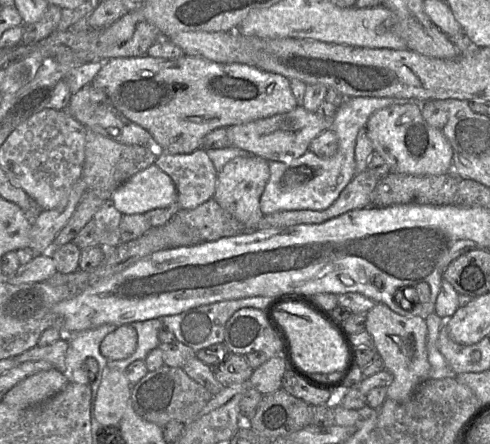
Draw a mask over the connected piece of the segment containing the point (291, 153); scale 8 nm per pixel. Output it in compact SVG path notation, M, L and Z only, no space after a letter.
M298 105L290 112L277 114L243 124L227 127L230 146L247 151L268 161L290 161L309 150L310 142L321 132L332 127L333 119L309 112Z

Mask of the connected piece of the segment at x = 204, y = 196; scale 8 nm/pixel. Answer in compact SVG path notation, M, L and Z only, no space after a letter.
M206 149L189 154L157 151L155 165L173 180L180 209L191 210L213 198L218 172Z

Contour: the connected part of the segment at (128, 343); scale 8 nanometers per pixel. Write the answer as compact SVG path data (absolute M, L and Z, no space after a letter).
M124 324L107 334L100 345L101 354L110 361L121 360L132 355L137 347L137 331Z

